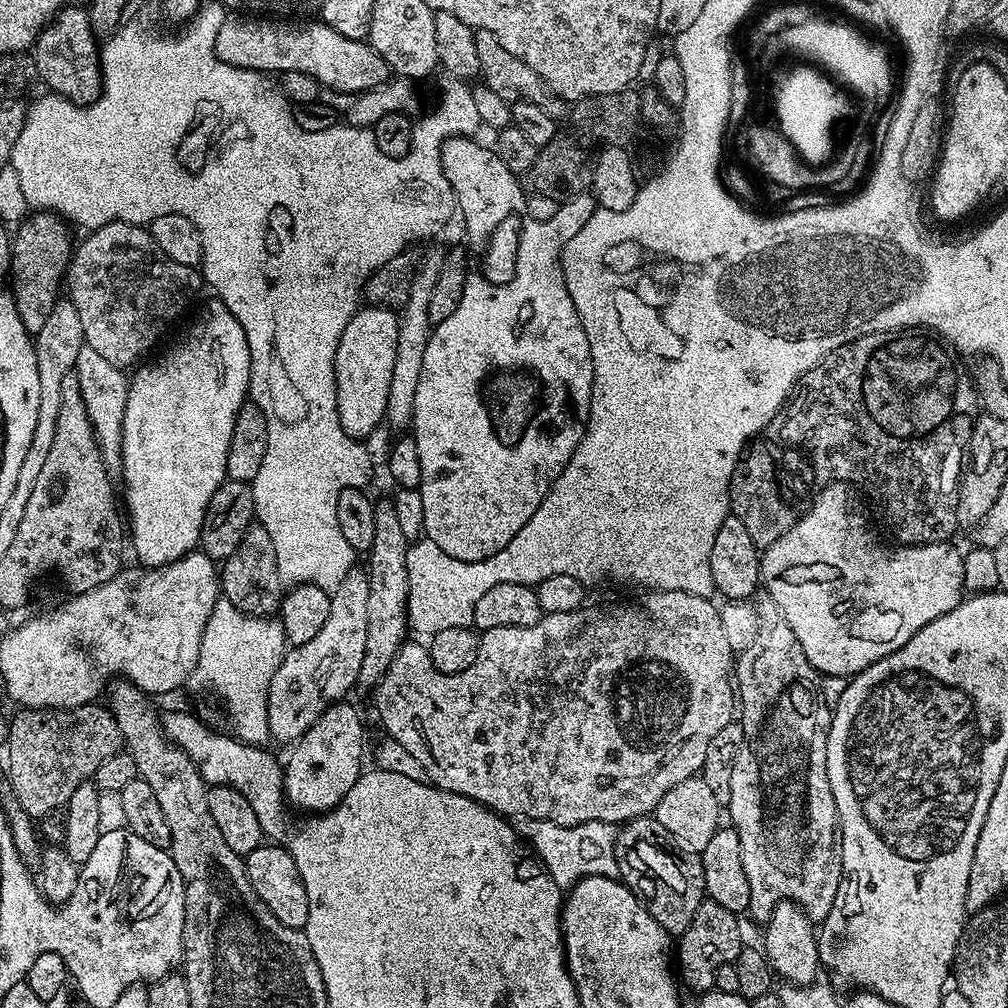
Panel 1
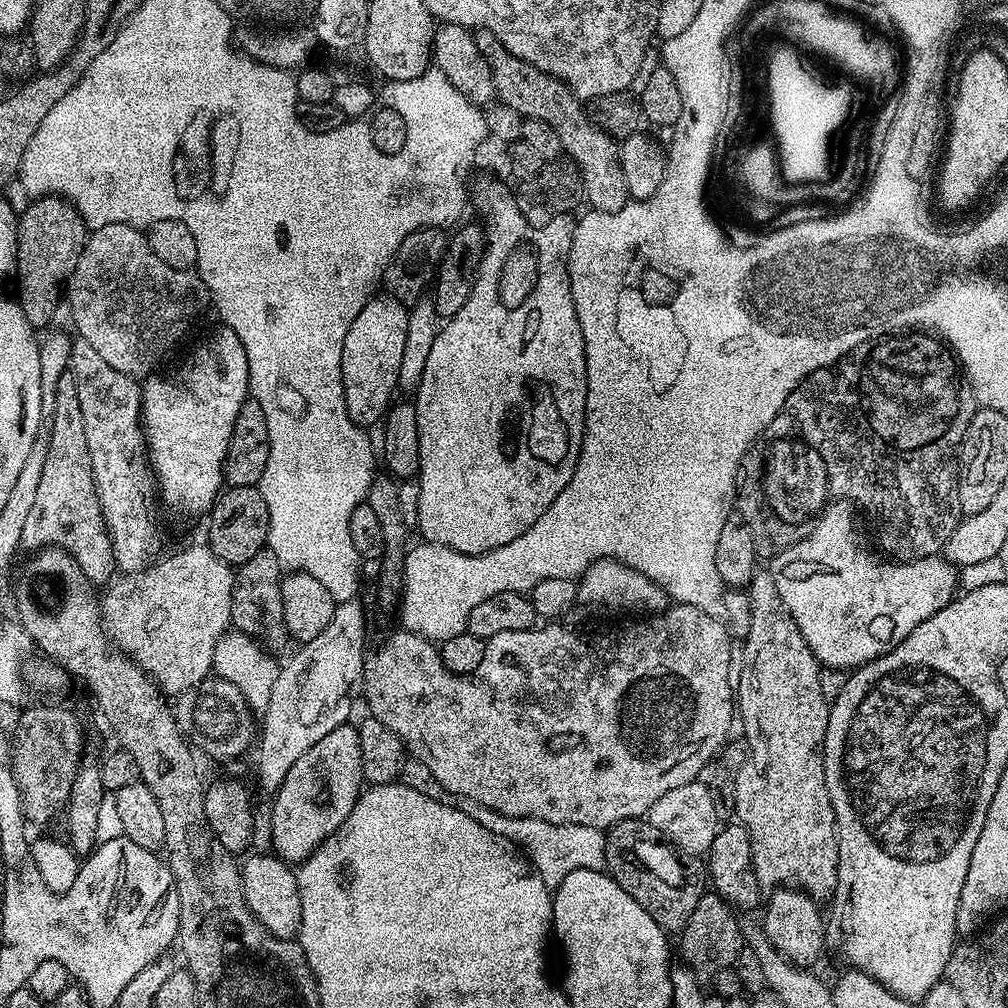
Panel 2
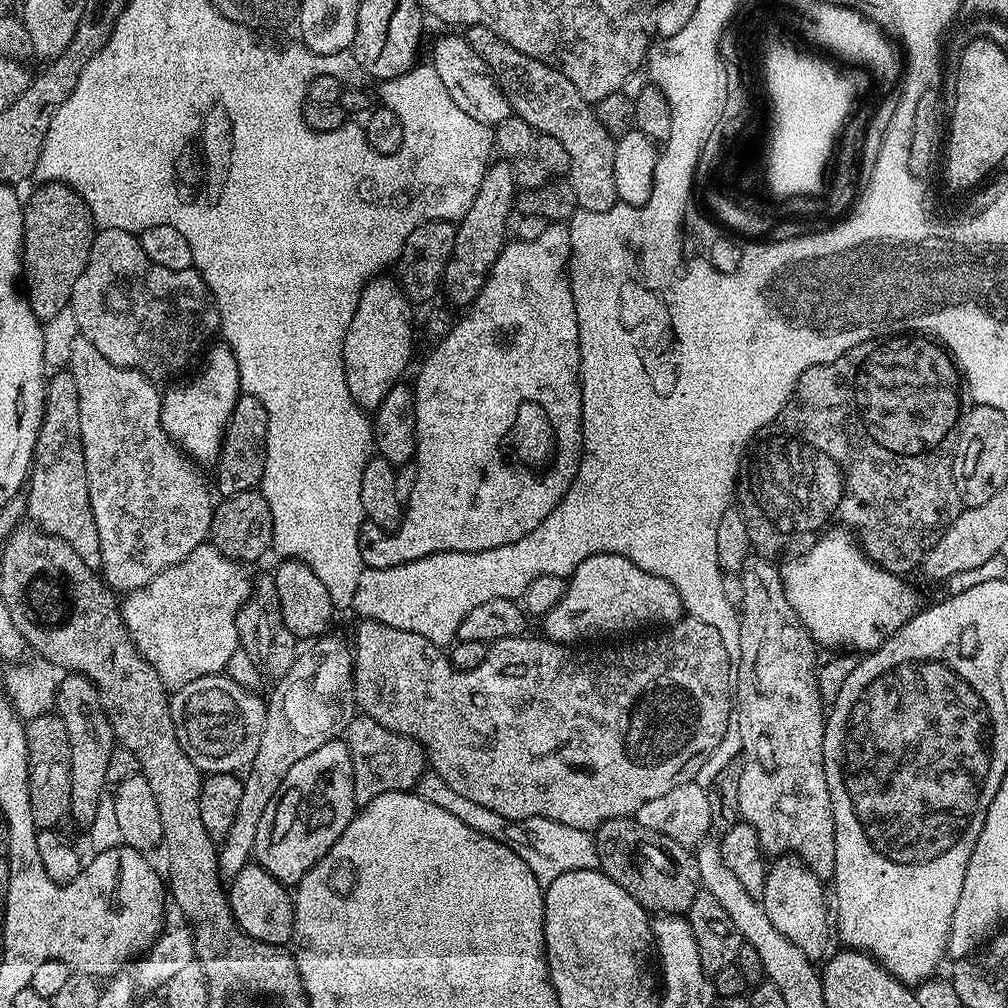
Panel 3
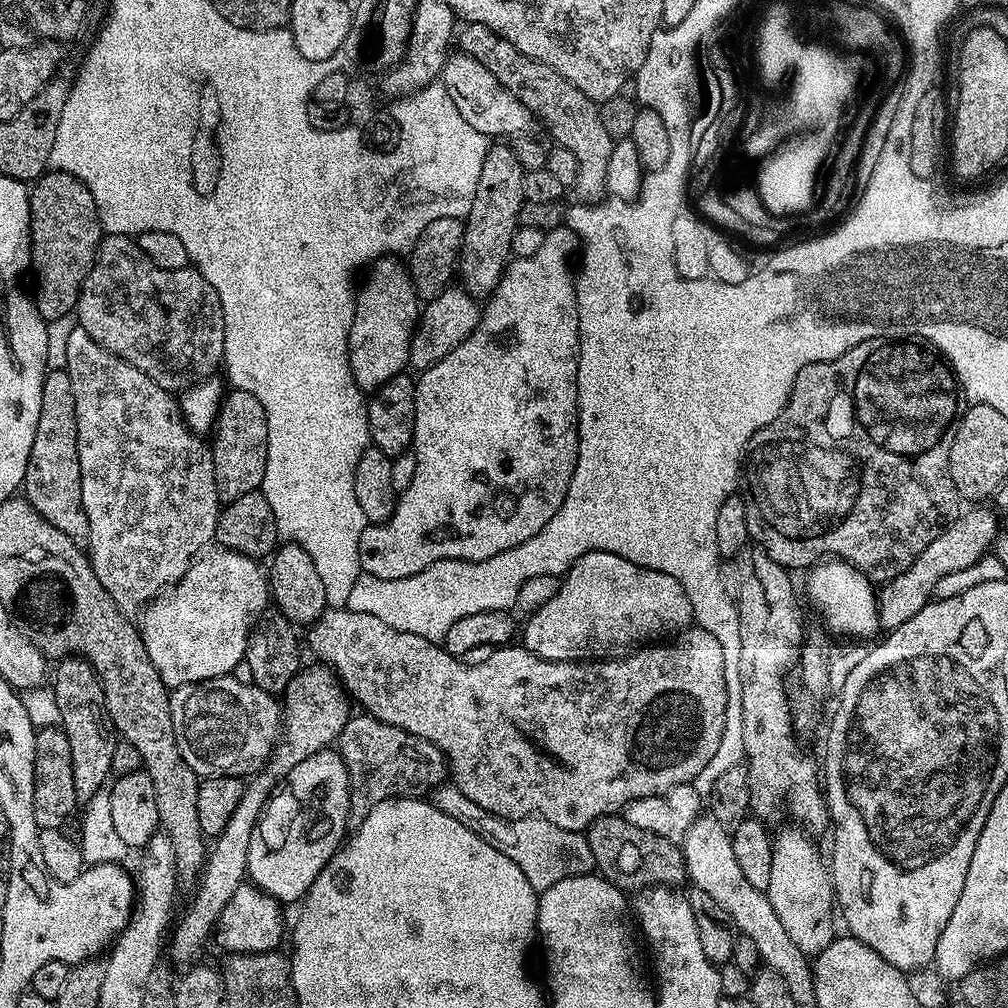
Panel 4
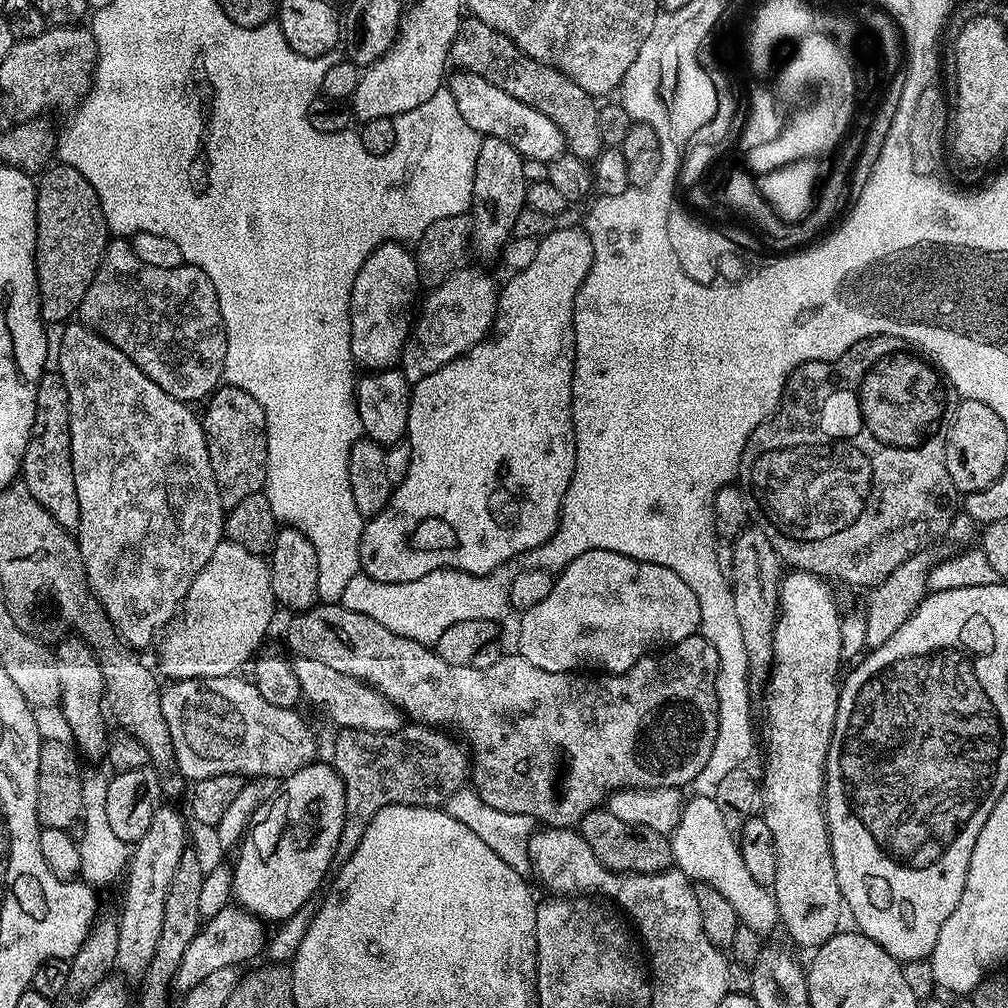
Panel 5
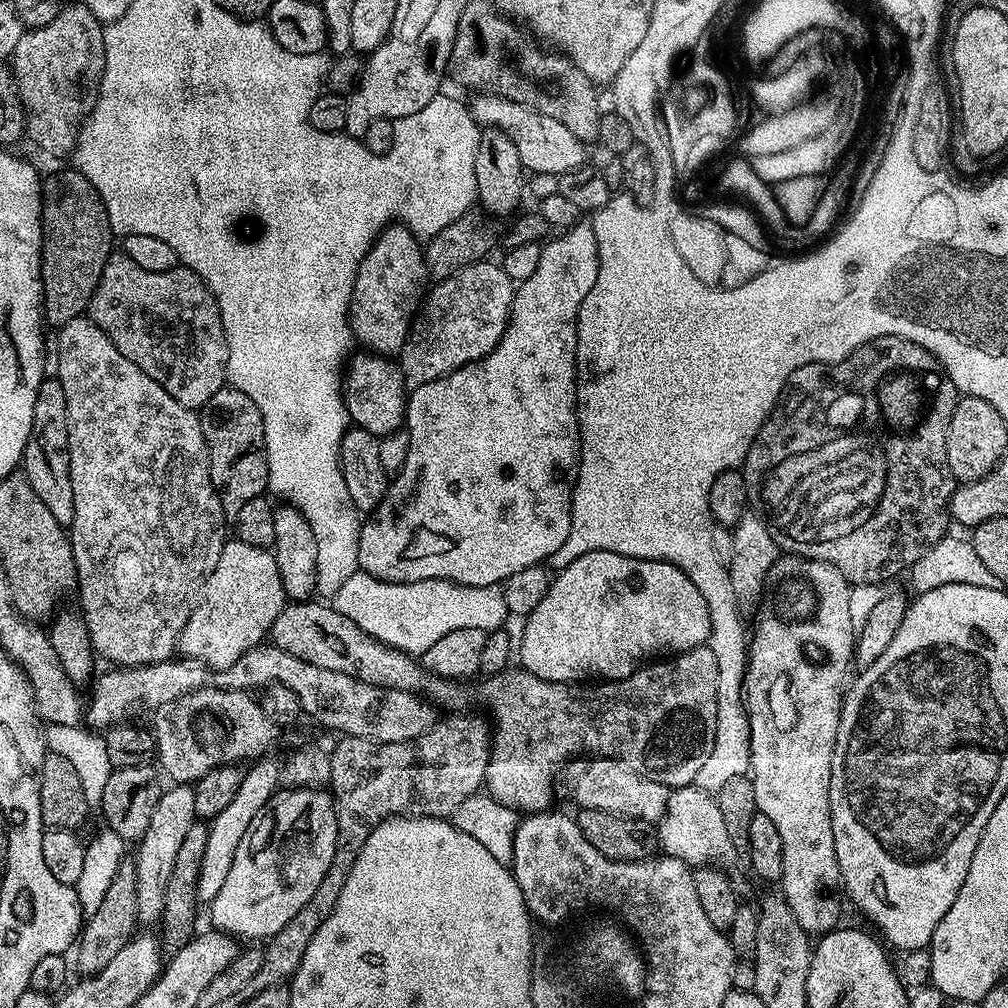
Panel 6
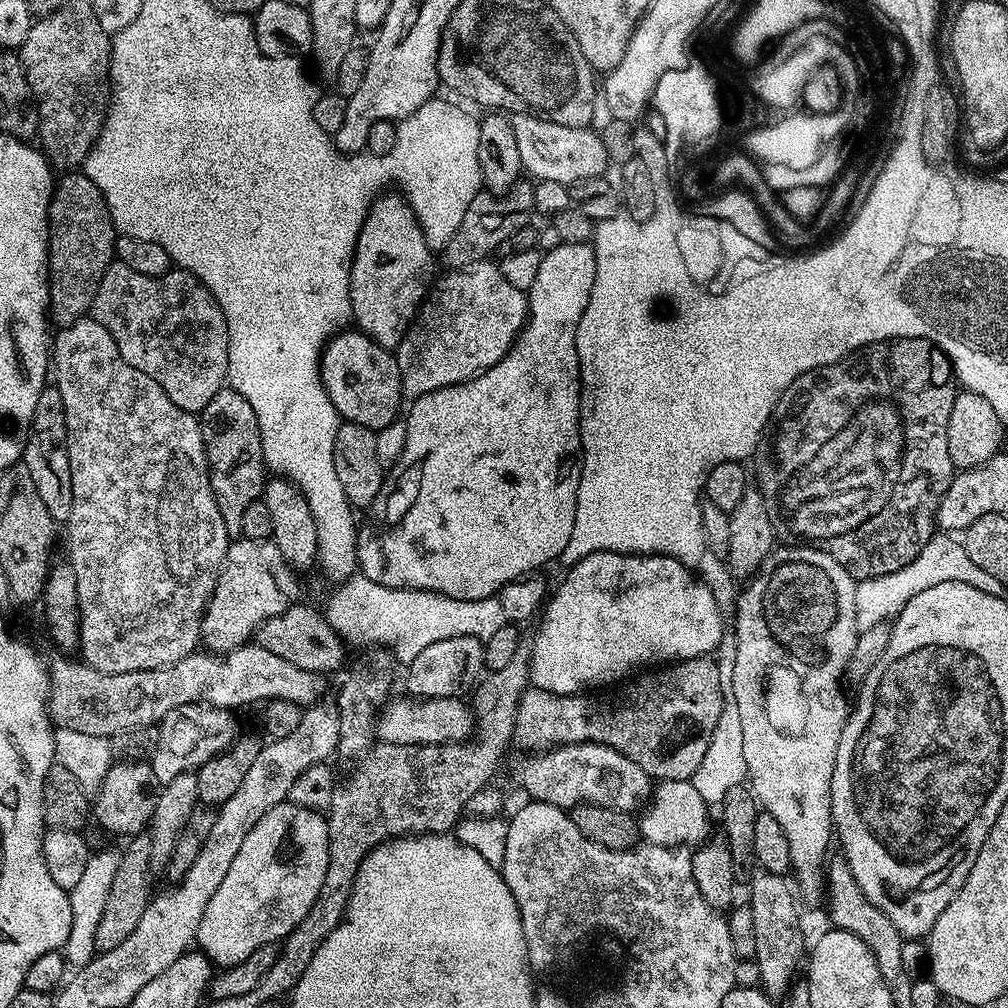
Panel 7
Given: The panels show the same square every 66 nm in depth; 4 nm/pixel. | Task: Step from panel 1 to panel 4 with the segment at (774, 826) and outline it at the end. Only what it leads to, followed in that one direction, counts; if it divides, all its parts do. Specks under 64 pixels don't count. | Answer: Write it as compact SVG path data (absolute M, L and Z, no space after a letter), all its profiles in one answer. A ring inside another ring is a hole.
M745 546L744 549L742 549L740 551L740 555L738 557L738 563L739 566L741 568L741 574L742 574L742 592L740 594L738 594L738 596L735 598L735 602L736 602L736 609L738 610L738 631L740 634L740 637L742 638L742 658L738 658L738 678L742 678L742 740L744 742L744 754L746 757L746 765L748 767L748 789L751 792L751 811L753 813L755 813L755 815L757 817L760 818L768 818L768 815L771 814L772 811L775 810L775 808L780 808L780 807L784 807L786 811L789 812L790 815L793 816L794 819L793 821L796 822L802 822L803 827L805 829L811 830L813 833L816 832L820 832L823 830L823 828L825 827L825 829L827 829L829 827L830 824L830 817L828 814L828 802L827 799L822 791L822 784L821 784L821 780L822 780L822 776L821 773L818 771L818 764L816 761L816 764L814 761L811 760L810 757L807 756L806 753L803 752L802 749L800 749L800 744L798 741L796 741L796 736L794 733L792 733L792 728L794 729L794 708L793 705L788 705L788 692L786 689L784 689L784 679L787 678L788 676L788 671L791 670L793 671L794 665L797 663L797 661L799 661L800 658L800 649L806 639L806 631L804 632L804 620L802 617L800 617L800 608L798 605L796 605L796 596L794 593L792 593L792 580L790 577L790 572L789 569L786 569L784 567L782 567L781 564L779 564L778 562L774 562L771 558L770 558L770 554L766 554L766 550L762 547L759 546Z

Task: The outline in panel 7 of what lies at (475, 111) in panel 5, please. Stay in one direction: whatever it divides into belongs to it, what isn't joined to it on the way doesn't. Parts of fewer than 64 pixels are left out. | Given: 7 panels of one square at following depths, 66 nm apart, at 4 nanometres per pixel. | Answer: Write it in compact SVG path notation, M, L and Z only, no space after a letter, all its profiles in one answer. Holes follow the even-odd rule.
M517 112L511 117L514 126L514 139L518 142L518 150L522 154L522 166L527 175L536 176L537 181L549 180L560 182L567 186L580 183L582 180L595 180L605 175L604 167L609 167L610 161L606 147L601 137L591 127L571 128L562 126L553 120L544 120L541 116L529 116L527 112Z

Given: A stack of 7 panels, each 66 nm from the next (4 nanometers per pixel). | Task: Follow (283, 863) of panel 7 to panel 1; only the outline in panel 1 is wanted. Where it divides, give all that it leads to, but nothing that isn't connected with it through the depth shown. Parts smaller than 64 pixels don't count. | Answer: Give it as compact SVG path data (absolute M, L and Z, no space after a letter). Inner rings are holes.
M337 702L331 704L306 732L291 745L292 753L288 756L288 764L283 765L284 769L284 794L289 805L296 808L305 808L308 814L323 814L331 808L336 808L350 794L350 786L358 782L360 773L365 767L364 764L364 724L356 713L356 708L349 702Z

